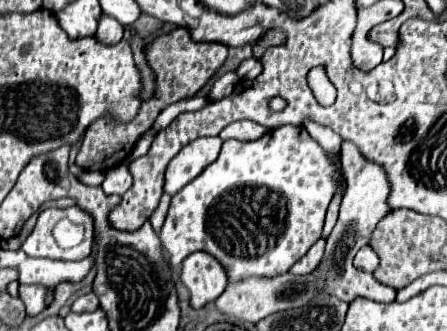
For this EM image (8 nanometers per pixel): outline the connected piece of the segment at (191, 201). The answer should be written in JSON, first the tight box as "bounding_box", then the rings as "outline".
{"bounding_box":[160,126,344,282],"outline":[[[280,126],[254,142],[226,140],[218,160],[172,196],[166,222],[160,230],[172,270],[178,270],[180,262],[192,252],[204,250],[220,260],[230,282],[244,276],[270,278],[288,272],[320,240],[326,208],[338,188],[336,180],[344,180],[340,162],[334,162],[304,126]]]}

